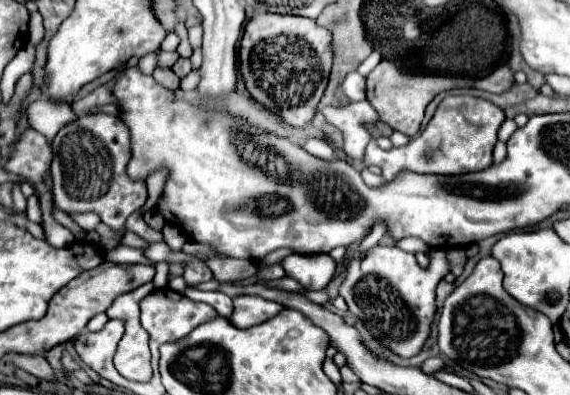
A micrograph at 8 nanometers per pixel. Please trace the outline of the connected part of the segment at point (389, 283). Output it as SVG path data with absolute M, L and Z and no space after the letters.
M374 246L374 248L368 248L360 258L356 258L348 264L348 274L346 274L344 282L340 284L340 296L346 300L350 312L360 316L364 320L366 328L384 346L388 346L390 350L394 350L402 358L416 356L422 350L422 346L430 334L430 324L436 314L436 286L450 272L446 250L433 249L432 254L430 268L424 270L418 266L414 254L410 254L410 252L404 252L396 246Z

